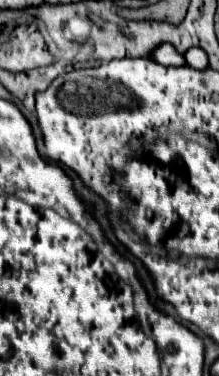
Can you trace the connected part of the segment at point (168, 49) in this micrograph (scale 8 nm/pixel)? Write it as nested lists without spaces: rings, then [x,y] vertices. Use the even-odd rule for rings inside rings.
[[[163,42],[157,48],[153,48],[149,58],[159,62],[159,64],[165,64],[165,66],[185,66],[185,58],[169,42]]]

